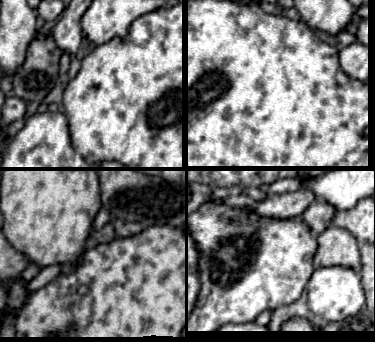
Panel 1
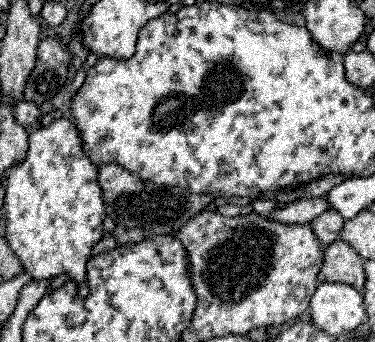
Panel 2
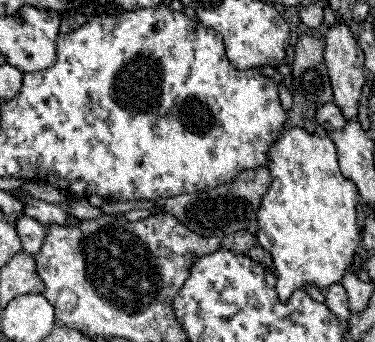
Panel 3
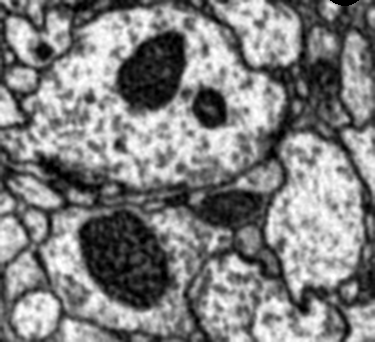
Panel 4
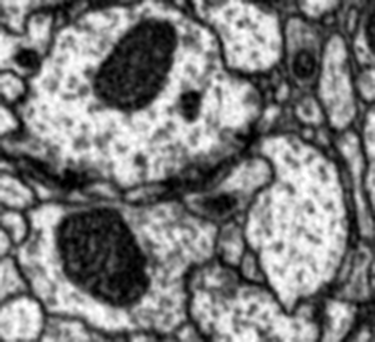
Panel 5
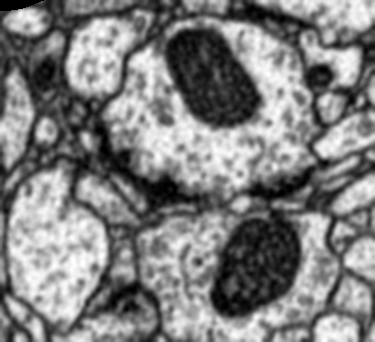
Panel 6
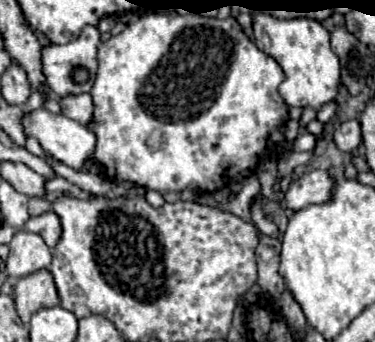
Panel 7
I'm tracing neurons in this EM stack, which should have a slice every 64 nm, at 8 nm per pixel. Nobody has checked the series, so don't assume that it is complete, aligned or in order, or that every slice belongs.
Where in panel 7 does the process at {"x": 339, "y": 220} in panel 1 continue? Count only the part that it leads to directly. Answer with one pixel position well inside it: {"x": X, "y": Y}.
{"x": 27, "y": 254}

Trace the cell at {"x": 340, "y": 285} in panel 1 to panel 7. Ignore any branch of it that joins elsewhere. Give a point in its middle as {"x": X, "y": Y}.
{"x": 52, "y": 330}

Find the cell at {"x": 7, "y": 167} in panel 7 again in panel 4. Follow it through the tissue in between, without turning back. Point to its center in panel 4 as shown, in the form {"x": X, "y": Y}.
{"x": 36, "y": 193}

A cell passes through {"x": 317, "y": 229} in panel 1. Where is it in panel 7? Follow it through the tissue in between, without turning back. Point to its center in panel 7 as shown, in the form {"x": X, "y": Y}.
{"x": 48, "y": 226}

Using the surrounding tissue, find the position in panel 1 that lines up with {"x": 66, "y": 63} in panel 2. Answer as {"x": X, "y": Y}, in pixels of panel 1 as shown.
{"x": 60, "y": 58}

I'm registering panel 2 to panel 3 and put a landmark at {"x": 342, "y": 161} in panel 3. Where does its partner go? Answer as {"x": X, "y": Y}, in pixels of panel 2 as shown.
{"x": 21, "y": 158}

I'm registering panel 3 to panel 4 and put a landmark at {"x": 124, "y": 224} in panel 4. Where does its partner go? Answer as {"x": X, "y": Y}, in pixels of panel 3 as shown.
{"x": 114, "y": 231}

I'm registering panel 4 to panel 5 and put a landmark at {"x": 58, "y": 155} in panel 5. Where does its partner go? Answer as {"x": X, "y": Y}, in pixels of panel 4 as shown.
{"x": 76, "y": 154}

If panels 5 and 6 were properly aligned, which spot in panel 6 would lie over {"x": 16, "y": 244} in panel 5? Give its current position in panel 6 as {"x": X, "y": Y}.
{"x": 336, "y": 256}

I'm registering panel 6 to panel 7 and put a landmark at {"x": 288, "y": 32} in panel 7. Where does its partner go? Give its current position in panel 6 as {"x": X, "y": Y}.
{"x": 112, "y": 31}

